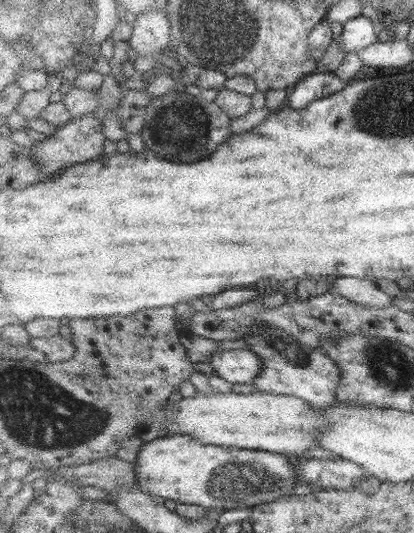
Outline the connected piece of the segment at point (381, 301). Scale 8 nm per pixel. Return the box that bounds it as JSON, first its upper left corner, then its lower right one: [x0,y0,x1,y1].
[332,277,391,309]

